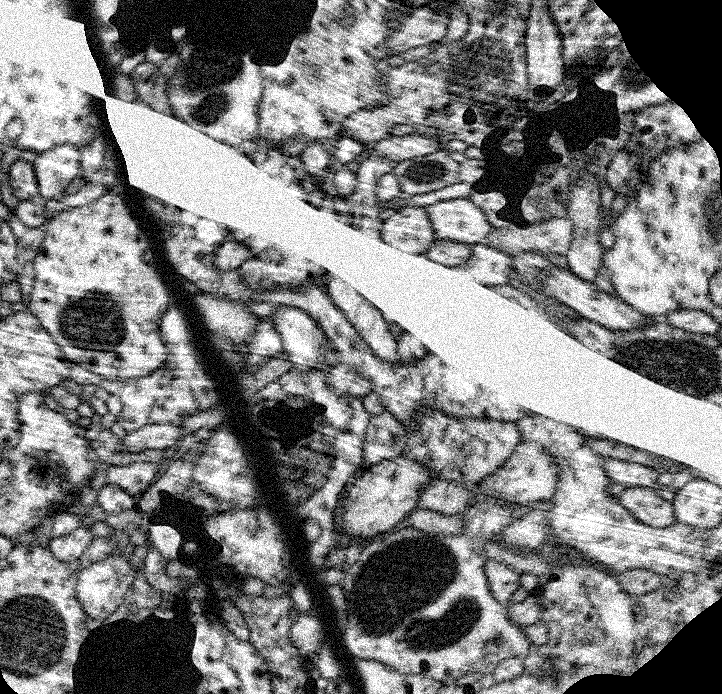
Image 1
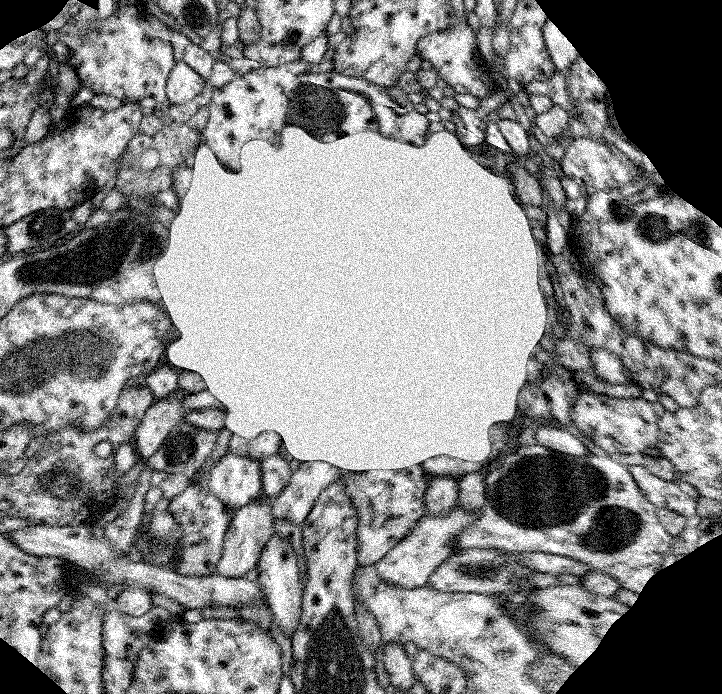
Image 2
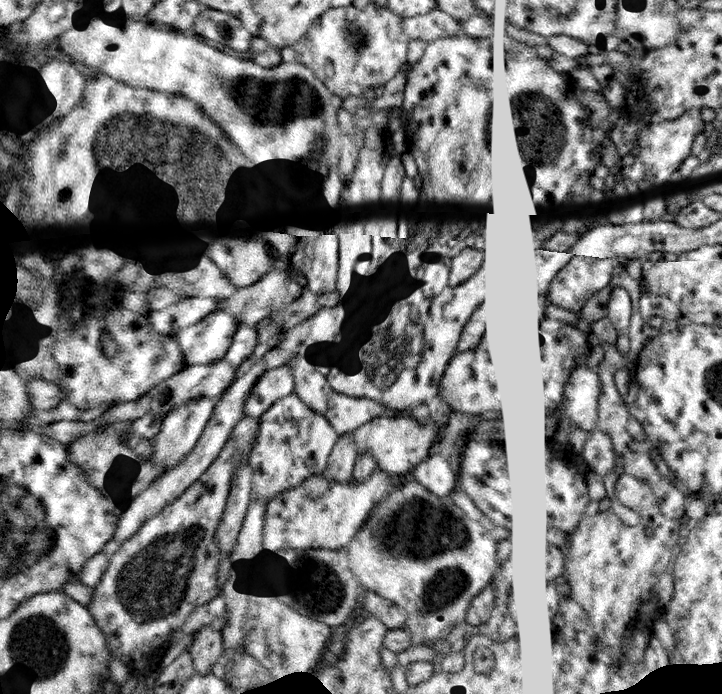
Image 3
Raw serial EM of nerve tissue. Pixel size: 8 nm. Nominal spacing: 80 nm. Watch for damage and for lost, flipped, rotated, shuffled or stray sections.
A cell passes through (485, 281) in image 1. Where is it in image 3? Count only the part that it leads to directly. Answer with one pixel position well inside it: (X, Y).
(272, 385)

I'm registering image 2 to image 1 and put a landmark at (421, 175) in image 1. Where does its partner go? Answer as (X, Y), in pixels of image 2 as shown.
(183, 450)

